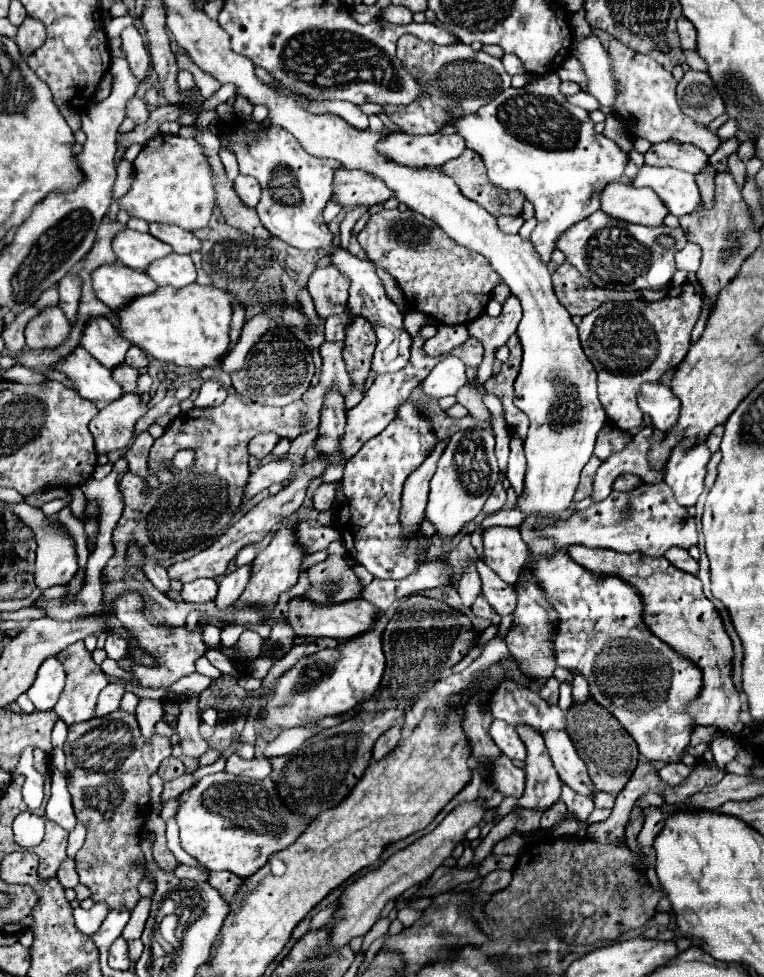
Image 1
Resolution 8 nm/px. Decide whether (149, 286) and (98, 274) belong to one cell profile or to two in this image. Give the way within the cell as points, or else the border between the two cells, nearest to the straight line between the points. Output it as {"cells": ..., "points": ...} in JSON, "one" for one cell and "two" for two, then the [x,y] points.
{"cells":"one","points":[[148,284],[115,276]]}

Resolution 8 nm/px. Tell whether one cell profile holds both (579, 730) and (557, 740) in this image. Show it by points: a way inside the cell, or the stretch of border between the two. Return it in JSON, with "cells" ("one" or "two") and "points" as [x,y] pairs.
{"cells":"two","points":[[566,730],[581,759],[585,761],[589,777],[596,789]]}

